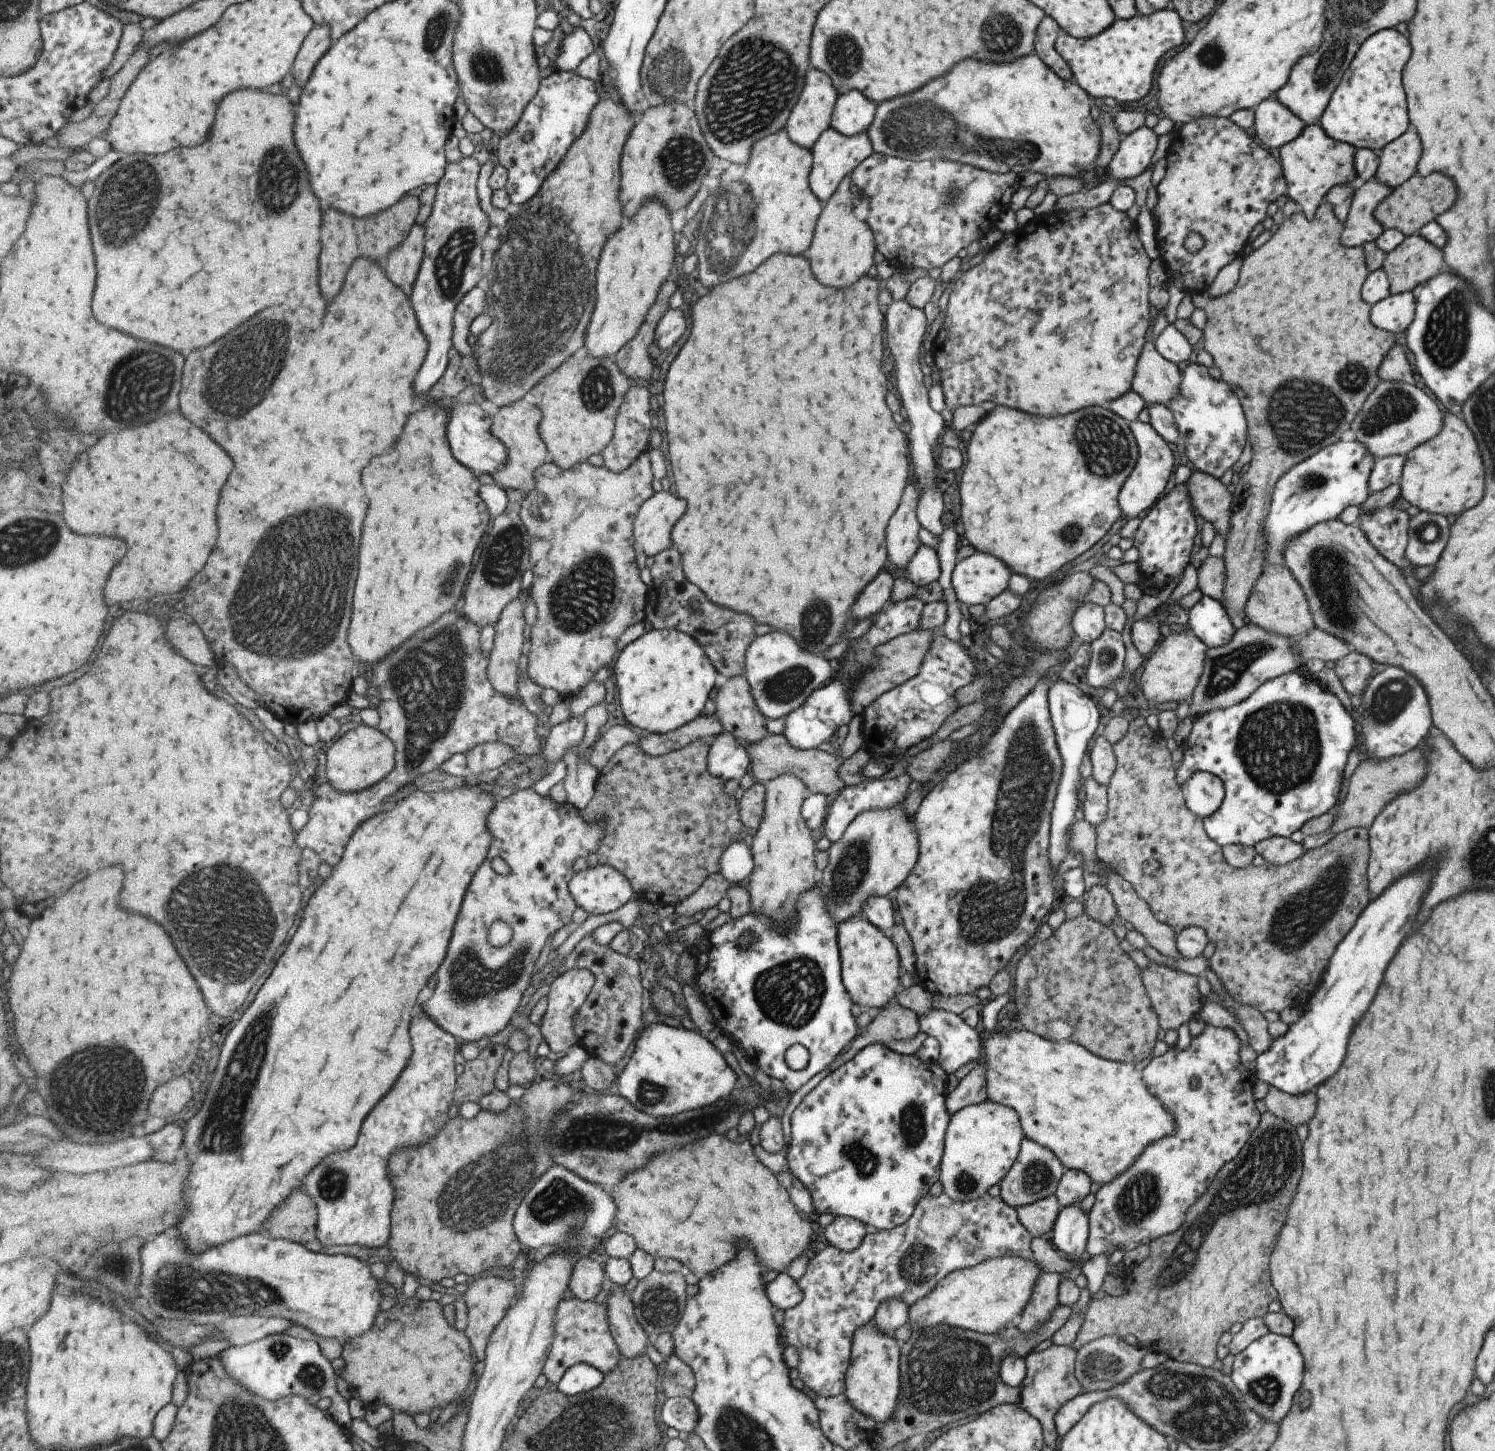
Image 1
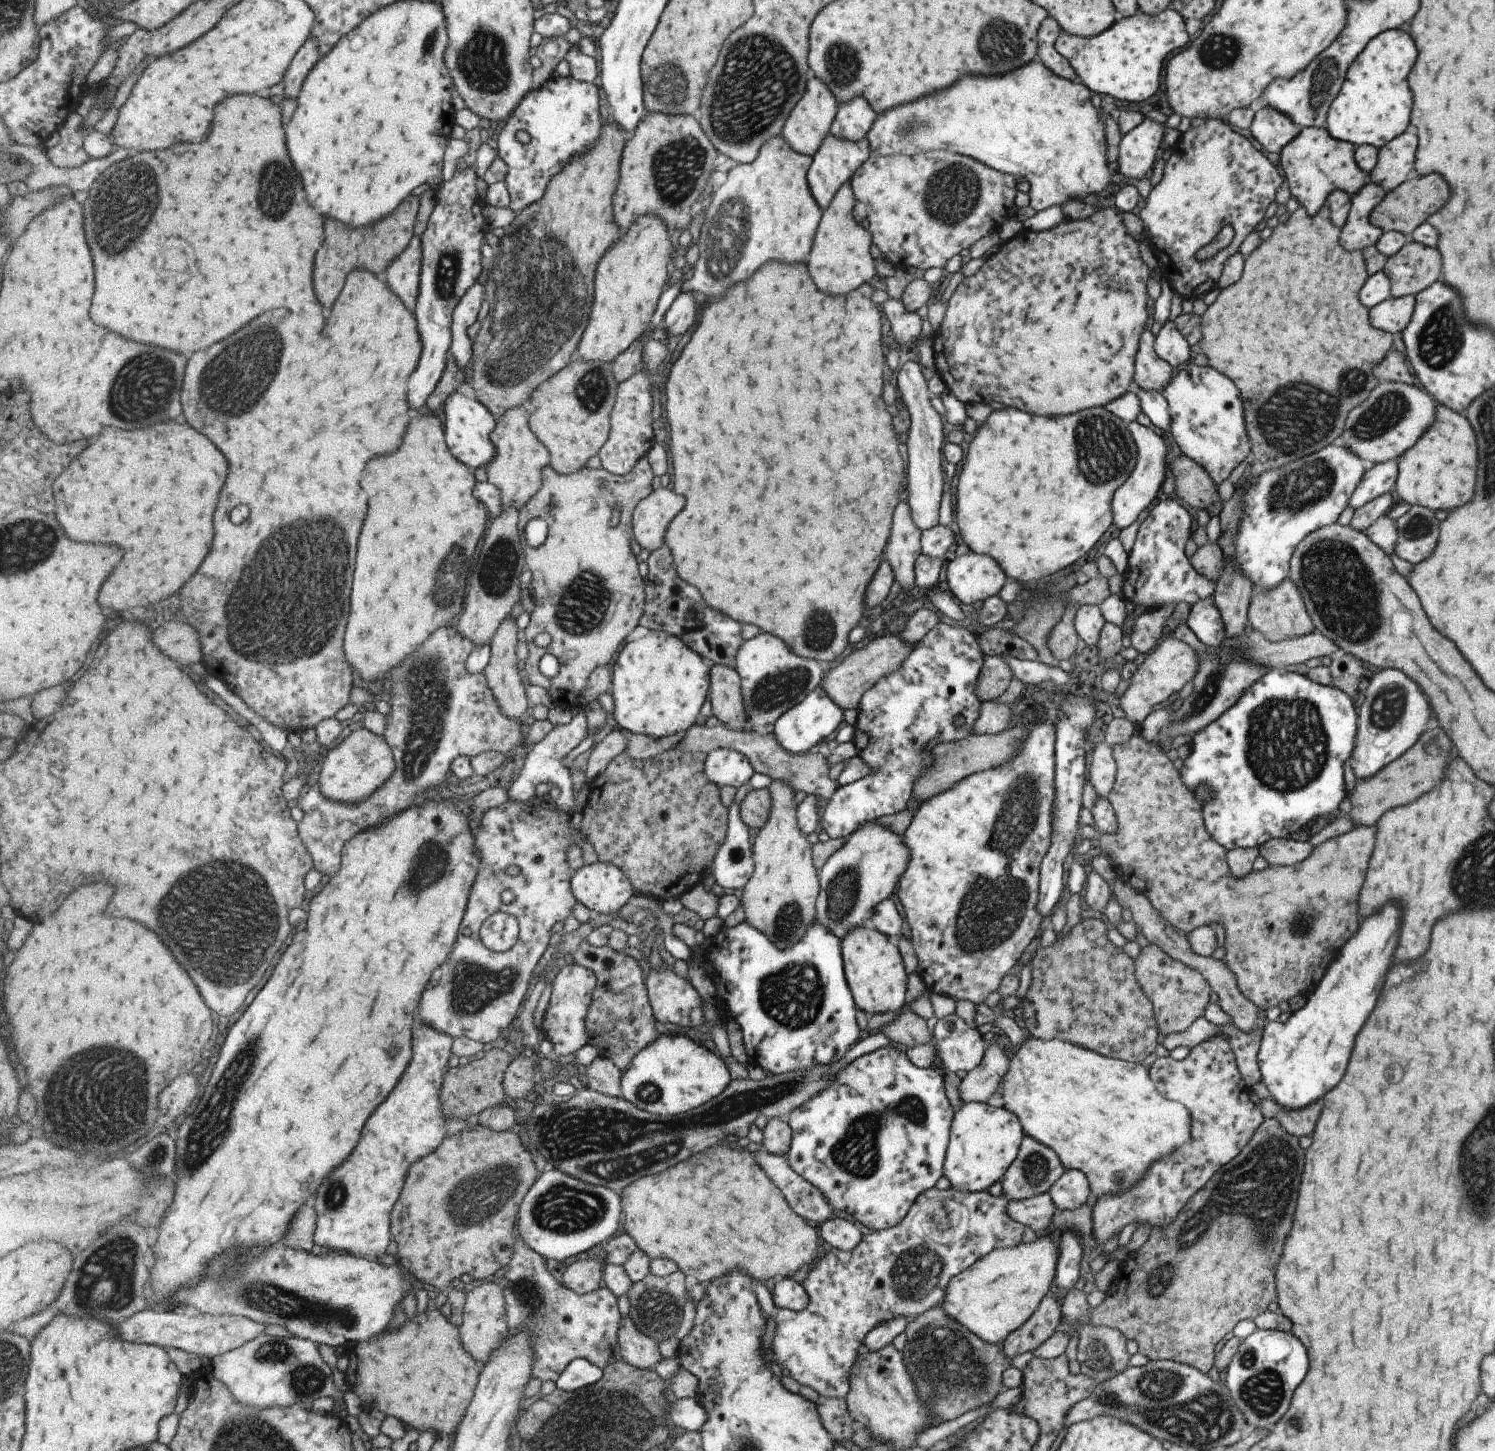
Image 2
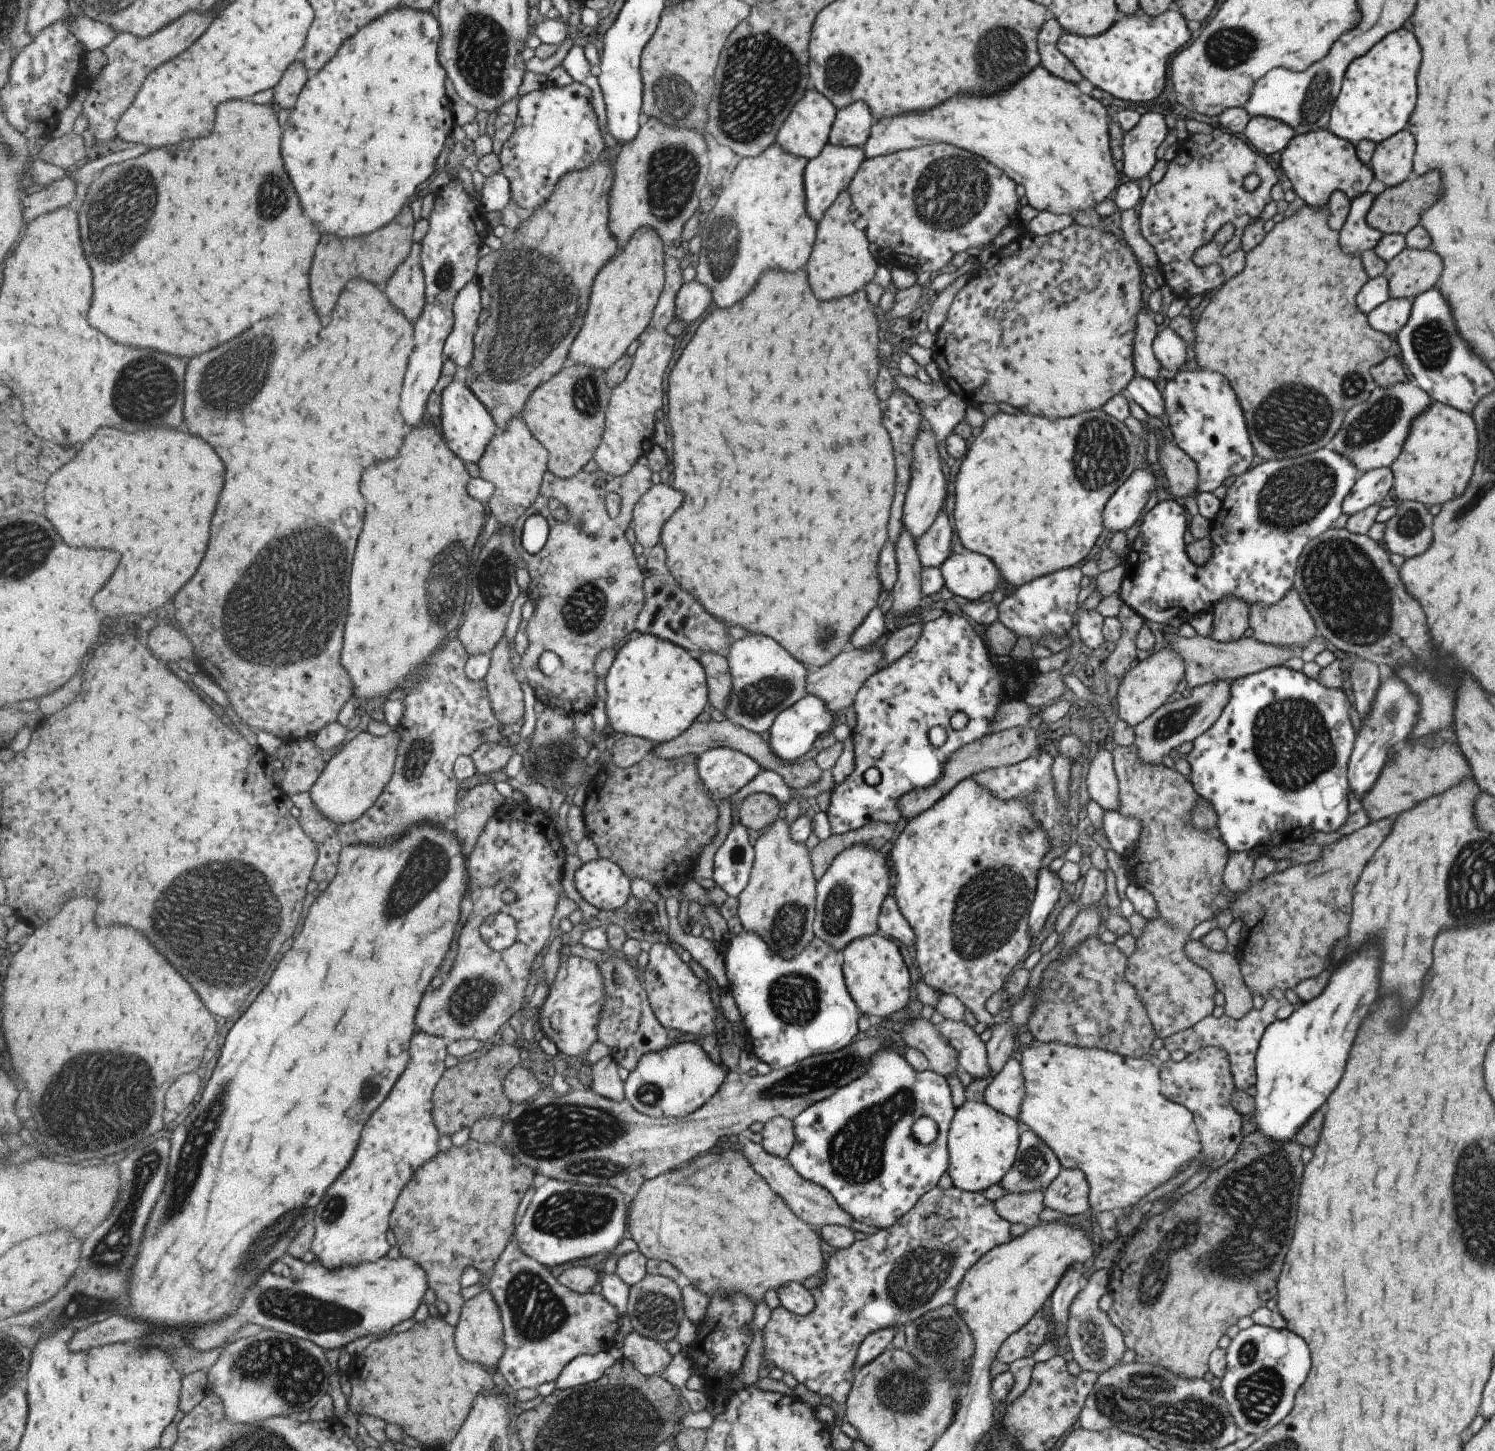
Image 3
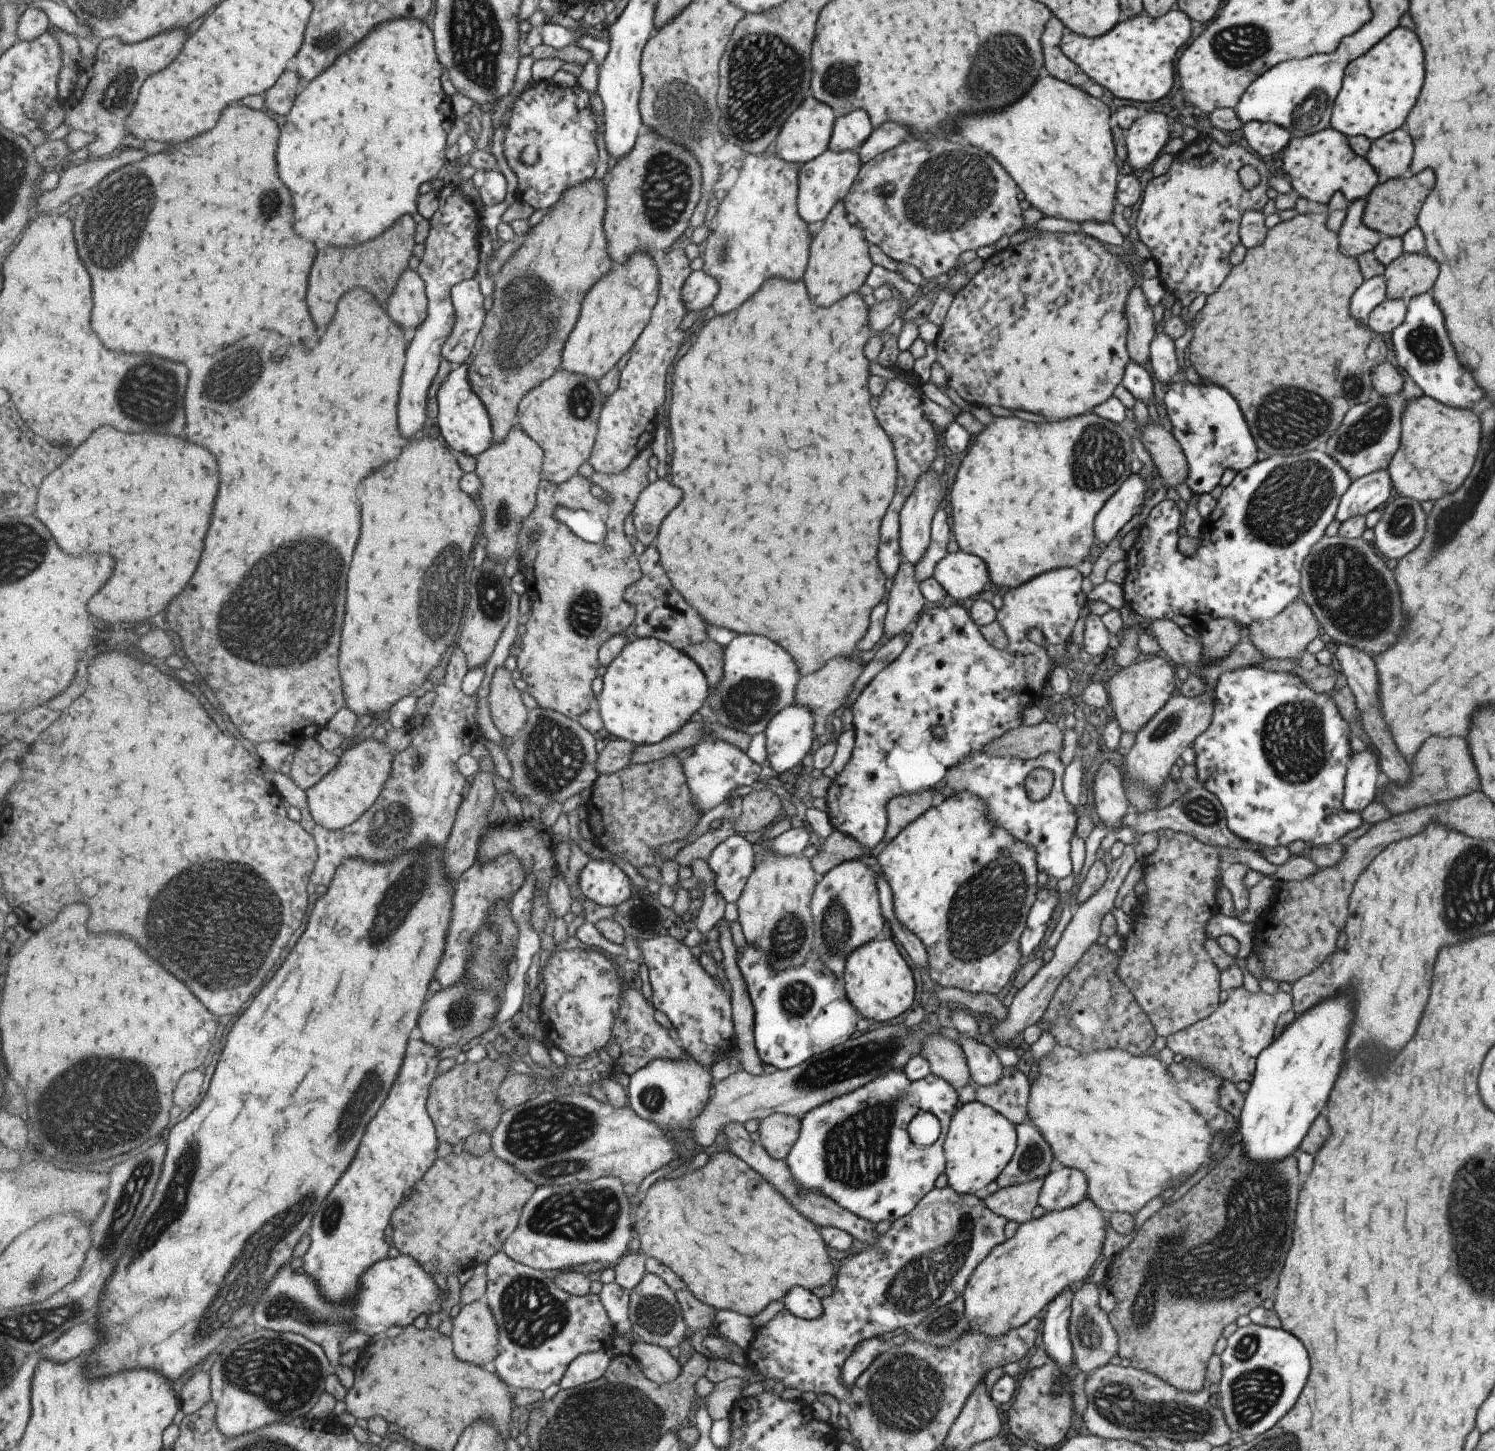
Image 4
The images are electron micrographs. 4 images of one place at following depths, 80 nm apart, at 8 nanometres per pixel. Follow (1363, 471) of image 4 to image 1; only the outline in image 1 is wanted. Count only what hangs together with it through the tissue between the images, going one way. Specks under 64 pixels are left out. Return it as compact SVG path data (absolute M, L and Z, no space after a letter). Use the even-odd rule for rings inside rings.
M1379 381L1363 401L1350 424L1355 441L1370 455L1380 459L1389 455L1405 455L1434 437L1442 427L1444 414L1437 404L1415 384Z

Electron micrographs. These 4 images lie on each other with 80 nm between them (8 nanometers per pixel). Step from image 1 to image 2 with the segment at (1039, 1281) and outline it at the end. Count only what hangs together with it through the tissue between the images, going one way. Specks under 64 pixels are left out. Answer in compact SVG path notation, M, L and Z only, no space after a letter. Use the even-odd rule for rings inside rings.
M1050 1287L1025 1322L1011 1331L1003 1341L1004 1353L1011 1359L1045 1342L1059 1327L1061 1314L1057 1292Z

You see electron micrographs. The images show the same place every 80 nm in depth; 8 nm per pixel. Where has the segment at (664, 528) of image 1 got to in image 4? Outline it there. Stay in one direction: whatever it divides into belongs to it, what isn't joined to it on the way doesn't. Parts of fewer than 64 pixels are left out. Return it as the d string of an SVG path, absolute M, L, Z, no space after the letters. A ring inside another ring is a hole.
M652 479L652 483L640 494L632 512L637 540L645 547L655 544L663 520L671 514L673 508L679 506L681 498L681 488L675 488L667 480L653 482Z

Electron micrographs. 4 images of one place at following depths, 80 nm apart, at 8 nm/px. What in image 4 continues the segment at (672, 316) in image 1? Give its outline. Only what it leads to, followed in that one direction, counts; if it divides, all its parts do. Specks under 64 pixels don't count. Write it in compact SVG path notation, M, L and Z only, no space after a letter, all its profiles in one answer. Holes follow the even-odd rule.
M703 270L695 271L685 283L682 297L689 312L701 312L713 304L720 286L716 278Z

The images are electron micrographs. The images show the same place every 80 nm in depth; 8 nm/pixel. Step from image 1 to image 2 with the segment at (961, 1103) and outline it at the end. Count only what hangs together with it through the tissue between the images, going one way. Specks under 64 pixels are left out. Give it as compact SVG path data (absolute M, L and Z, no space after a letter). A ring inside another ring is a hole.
M1001 1046L986 1048L981 1062L959 1081L957 1094L962 1104L985 1103L991 1094L995 1094L1000 1076L1006 1071L1007 1060Z

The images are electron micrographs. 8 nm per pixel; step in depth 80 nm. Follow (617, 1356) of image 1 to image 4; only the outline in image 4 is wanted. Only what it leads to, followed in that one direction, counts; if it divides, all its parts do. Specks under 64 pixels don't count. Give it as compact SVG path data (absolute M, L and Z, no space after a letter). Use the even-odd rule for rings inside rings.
M499 1251L487 1264L487 1299L500 1326L500 1356L492 1369L510 1388L545 1390L553 1384L559 1385L569 1365L585 1353L608 1350L617 1332L608 1310L599 1294L576 1295L561 1288L555 1279L549 1278L541 1269L533 1268L521 1261L513 1260L505 1251Z

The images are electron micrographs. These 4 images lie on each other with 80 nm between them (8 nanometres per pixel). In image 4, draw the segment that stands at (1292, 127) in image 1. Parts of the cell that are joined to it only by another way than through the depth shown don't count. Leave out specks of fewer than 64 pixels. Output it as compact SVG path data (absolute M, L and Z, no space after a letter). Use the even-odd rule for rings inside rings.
M1261 121L1243 123L1241 132L1245 146L1259 156L1271 156L1283 150L1292 137L1282 126Z

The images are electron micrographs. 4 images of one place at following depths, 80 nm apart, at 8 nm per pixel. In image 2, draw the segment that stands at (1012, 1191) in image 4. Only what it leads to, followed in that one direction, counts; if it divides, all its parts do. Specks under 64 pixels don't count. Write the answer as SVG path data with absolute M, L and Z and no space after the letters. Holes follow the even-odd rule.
M1048 1193L1007 1202L1006 1213L1010 1219L1031 1228L1037 1235L1052 1230L1051 1218L1057 1214L1057 1208Z

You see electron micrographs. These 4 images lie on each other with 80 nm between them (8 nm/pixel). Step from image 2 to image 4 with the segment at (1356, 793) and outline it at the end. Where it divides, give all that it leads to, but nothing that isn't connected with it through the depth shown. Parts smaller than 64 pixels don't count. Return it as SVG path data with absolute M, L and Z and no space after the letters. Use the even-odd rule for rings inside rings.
M1429 736L1429 740L1425 740L1425 744L1421 744L1421 748L1417 750L1417 754L1413 756L1413 760L1409 762L1409 788L1407 784L1403 786L1393 786L1387 784L1381 790L1381 800L1375 798L1375 802L1387 808L1389 814L1403 814L1409 810L1415 810L1419 806L1435 805L1458 799L1463 795L1479 790L1478 774L1475 774L1475 768L1471 764L1471 756L1465 748L1465 742L1457 736ZM1477 786L1477 788L1473 788ZM1473 788L1473 790L1471 790Z

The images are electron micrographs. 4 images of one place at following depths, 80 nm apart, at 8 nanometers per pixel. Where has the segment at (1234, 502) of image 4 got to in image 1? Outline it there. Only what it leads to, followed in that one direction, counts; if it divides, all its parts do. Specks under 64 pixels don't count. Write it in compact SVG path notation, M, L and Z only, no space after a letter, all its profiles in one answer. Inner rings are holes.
M1337 441L1326 446L1304 461L1293 465L1285 474L1282 474L1274 484L1270 500L1270 507L1266 518L1262 521L1262 535L1266 538L1266 560L1269 552L1282 552L1286 544L1297 538L1300 532L1312 527L1315 523L1321 523L1337 518L1347 506L1359 507L1371 494L1368 489L1368 478L1374 465L1374 456L1357 441ZM1186 484L1169 486L1148 509L1147 515L1140 520L1132 546L1139 552L1137 562L1142 574L1142 584L1145 581L1155 581L1164 588L1172 578L1181 574L1193 546L1195 523Z

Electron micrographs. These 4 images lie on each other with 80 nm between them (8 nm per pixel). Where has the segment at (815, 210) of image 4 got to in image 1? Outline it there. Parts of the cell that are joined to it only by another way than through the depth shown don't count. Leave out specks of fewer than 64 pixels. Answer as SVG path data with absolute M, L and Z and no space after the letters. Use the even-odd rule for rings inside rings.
M831 126L821 132L810 151L812 154L812 165L808 174L808 185L821 204L829 200L829 197L835 192L839 181L847 173L851 172L857 164L873 153L865 130L857 131L851 136L845 136Z

